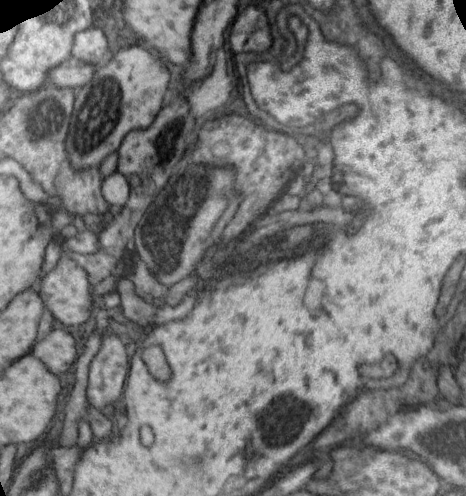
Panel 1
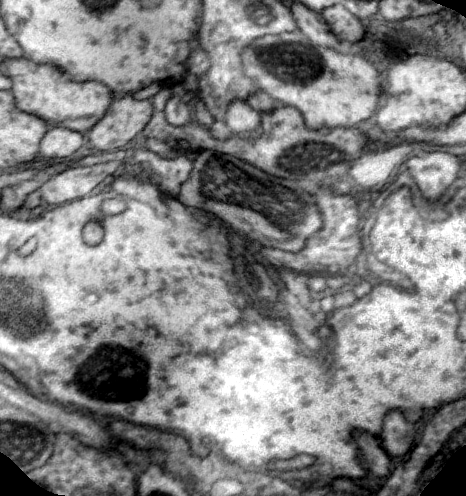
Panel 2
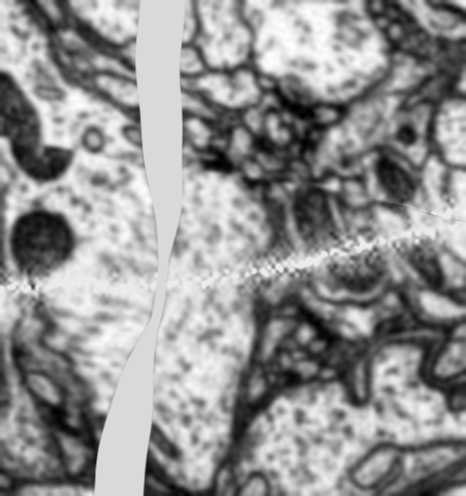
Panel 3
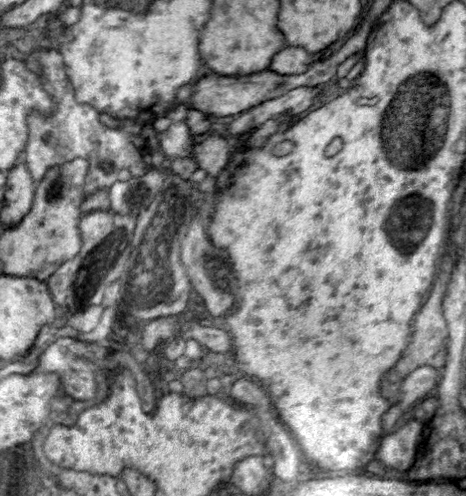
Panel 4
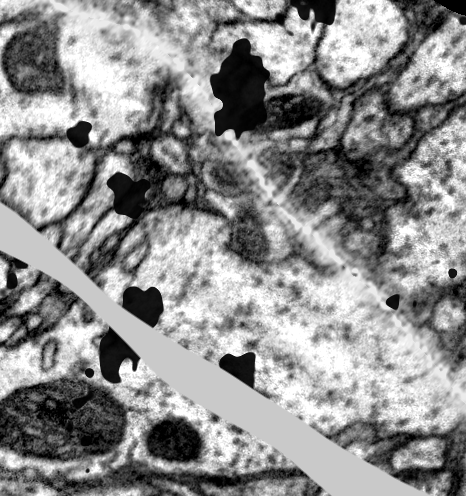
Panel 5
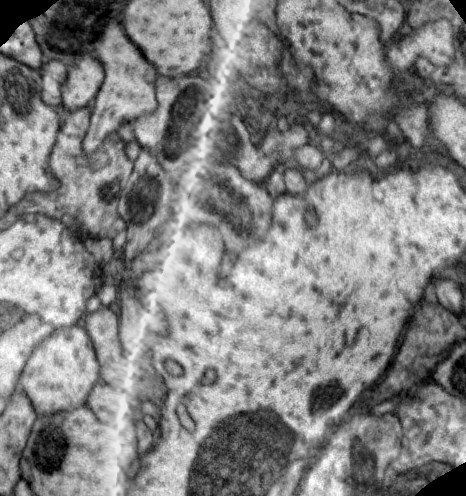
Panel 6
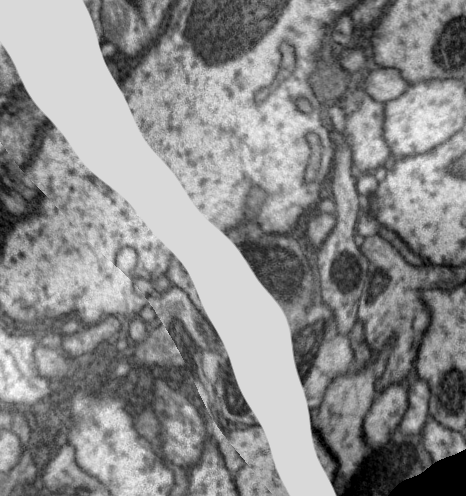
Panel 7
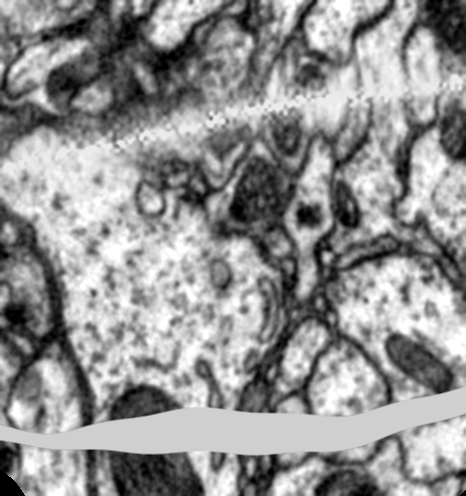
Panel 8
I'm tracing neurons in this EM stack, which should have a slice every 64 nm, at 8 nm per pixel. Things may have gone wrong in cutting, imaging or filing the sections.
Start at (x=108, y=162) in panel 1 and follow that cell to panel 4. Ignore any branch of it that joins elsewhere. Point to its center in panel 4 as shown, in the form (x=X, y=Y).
(x=100, y=200)

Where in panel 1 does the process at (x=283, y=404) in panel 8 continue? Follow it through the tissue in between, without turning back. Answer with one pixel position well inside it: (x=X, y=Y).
(x=57, y=350)

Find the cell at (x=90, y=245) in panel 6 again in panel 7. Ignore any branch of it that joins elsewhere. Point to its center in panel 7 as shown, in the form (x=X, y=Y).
(x=367, y=225)

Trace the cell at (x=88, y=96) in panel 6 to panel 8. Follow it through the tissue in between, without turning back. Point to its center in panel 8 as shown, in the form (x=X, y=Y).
(x=423, y=49)

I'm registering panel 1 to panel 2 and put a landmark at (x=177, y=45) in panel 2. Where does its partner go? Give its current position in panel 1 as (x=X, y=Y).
(x=35, y=210)

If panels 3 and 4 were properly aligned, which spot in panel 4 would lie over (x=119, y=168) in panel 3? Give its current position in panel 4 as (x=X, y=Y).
(x=338, y=168)

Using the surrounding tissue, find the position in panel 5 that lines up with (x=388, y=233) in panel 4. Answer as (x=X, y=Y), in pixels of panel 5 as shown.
(x=191, y=422)

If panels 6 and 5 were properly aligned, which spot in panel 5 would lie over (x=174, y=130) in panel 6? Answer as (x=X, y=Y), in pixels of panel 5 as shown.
(x=273, y=114)

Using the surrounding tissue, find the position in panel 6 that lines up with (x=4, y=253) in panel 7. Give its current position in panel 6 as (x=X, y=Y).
(x=452, y=232)

